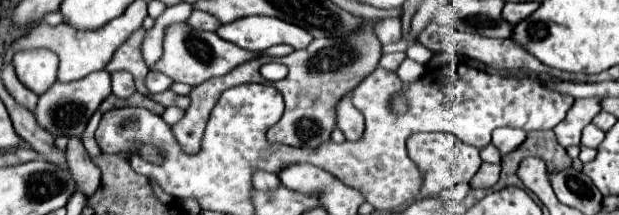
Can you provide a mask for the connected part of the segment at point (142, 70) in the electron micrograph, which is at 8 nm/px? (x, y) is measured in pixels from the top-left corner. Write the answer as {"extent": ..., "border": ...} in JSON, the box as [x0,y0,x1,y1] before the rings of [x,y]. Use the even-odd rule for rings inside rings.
{"extent":[105,29,151,95],"border":[[[137,29],[135,33],[131,33],[131,37],[115,51],[111,63],[105,67],[109,73],[113,71],[129,71],[135,77],[135,85],[137,91],[143,95],[151,95],[149,89],[145,87],[145,77],[149,73],[147,65],[143,63],[141,57],[141,41],[143,41],[145,29]]]}

